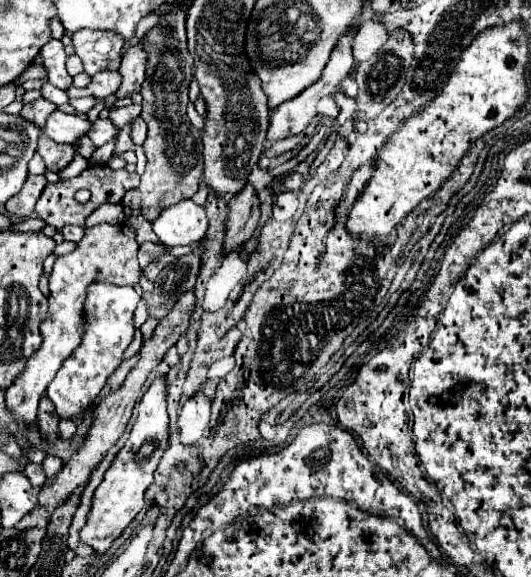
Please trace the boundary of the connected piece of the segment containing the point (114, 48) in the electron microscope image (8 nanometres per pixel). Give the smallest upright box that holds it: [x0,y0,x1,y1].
[73,30,123,76]

